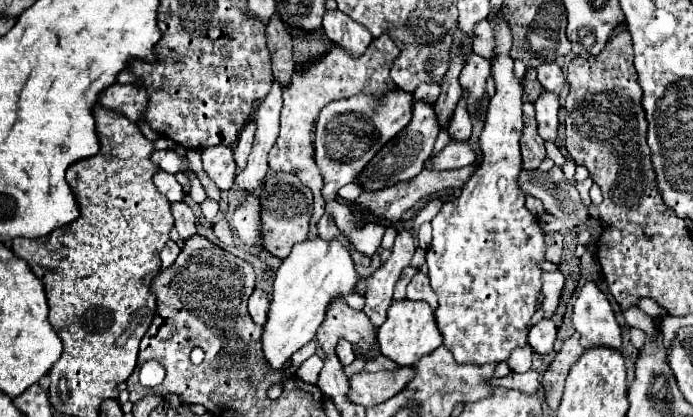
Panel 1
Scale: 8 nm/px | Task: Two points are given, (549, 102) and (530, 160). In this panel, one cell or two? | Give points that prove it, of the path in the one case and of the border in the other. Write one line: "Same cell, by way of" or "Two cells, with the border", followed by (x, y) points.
Two cells, with the border (534, 103), (536, 121), (538, 122), (538, 133), (539, 136), (542, 137), (542, 139), (545, 142)

